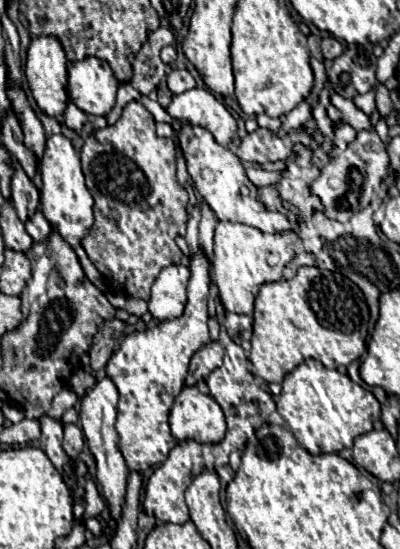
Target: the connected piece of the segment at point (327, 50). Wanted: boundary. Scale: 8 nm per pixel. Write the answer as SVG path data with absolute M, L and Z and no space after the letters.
M326 36L320 46L322 46L322 54L326 60L336 60L336 56L342 56L342 52L344 52L344 46L332 36Z

